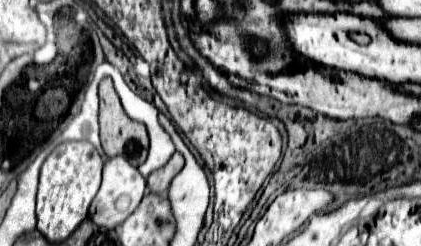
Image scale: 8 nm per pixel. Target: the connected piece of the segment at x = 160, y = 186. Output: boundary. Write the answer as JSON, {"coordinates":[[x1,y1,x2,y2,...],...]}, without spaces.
{"coordinates":[[176,152,176,154,168,160,166,166,162,166,160,170,156,170,156,172,152,172,152,174,148,176,148,188,150,188,152,192,158,192,158,194,166,192,168,186,170,186,170,182,172,182,172,178,182,170,182,166,184,166,184,156,182,156,180,152]]}

